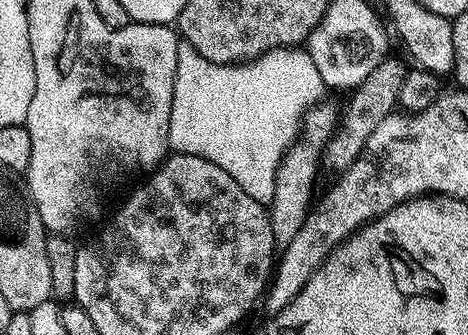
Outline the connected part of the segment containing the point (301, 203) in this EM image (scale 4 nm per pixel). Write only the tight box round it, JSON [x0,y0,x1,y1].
[268,108,338,246]

